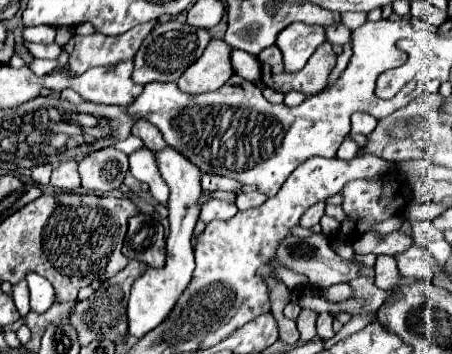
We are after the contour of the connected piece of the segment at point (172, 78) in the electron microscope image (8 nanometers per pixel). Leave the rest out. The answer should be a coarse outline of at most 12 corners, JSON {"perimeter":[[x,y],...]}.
{"perimeter":[[159,22],[135,56],[133,80],[177,82],[201,58],[207,30]]}

